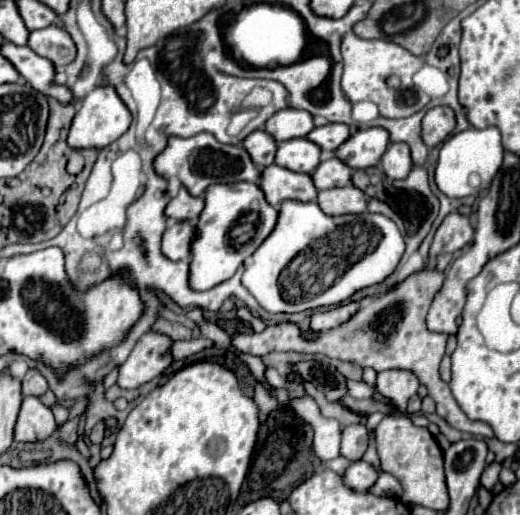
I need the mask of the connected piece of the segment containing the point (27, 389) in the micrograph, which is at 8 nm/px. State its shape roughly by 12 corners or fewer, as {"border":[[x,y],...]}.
{"border":[[28,369],[22,379],[22,395],[42,395],[48,381],[38,369]]}

